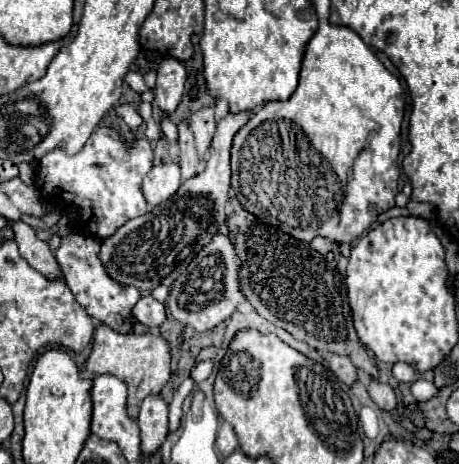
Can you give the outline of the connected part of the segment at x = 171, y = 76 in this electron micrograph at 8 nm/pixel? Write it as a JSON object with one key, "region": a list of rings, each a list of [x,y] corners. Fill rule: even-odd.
{"region":[[[165,56],[157,68],[157,84],[153,88],[155,102],[163,112],[173,112],[183,98],[187,80],[185,64],[173,56]]]}

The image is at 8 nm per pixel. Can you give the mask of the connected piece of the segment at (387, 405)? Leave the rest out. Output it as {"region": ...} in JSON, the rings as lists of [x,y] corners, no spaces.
{"region":[[[371,380],[371,386],[367,388],[371,400],[385,412],[391,412],[397,408],[397,396],[393,392],[393,388],[381,380]]]}

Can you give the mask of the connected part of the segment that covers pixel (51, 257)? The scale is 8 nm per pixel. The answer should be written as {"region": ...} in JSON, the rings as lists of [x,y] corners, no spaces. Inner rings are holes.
{"region":[[[9,220],[15,232],[15,242],[19,244],[21,256],[33,266],[37,272],[41,272],[49,280],[63,280],[61,268],[57,266],[55,254],[49,250],[49,246],[35,236],[35,230],[27,226],[25,222],[13,222]]]}

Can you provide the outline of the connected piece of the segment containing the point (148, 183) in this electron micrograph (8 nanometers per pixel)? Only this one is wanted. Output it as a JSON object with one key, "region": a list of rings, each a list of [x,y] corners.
{"region":[[[163,162],[149,170],[143,178],[143,196],[149,206],[171,198],[181,186],[181,168],[175,162]]]}

